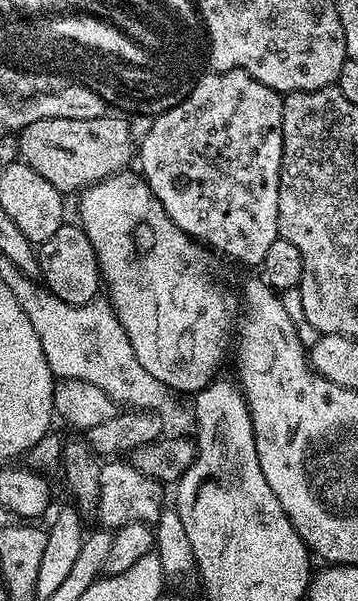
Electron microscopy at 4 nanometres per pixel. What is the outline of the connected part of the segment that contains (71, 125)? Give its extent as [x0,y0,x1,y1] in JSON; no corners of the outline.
[18,113,134,193]

